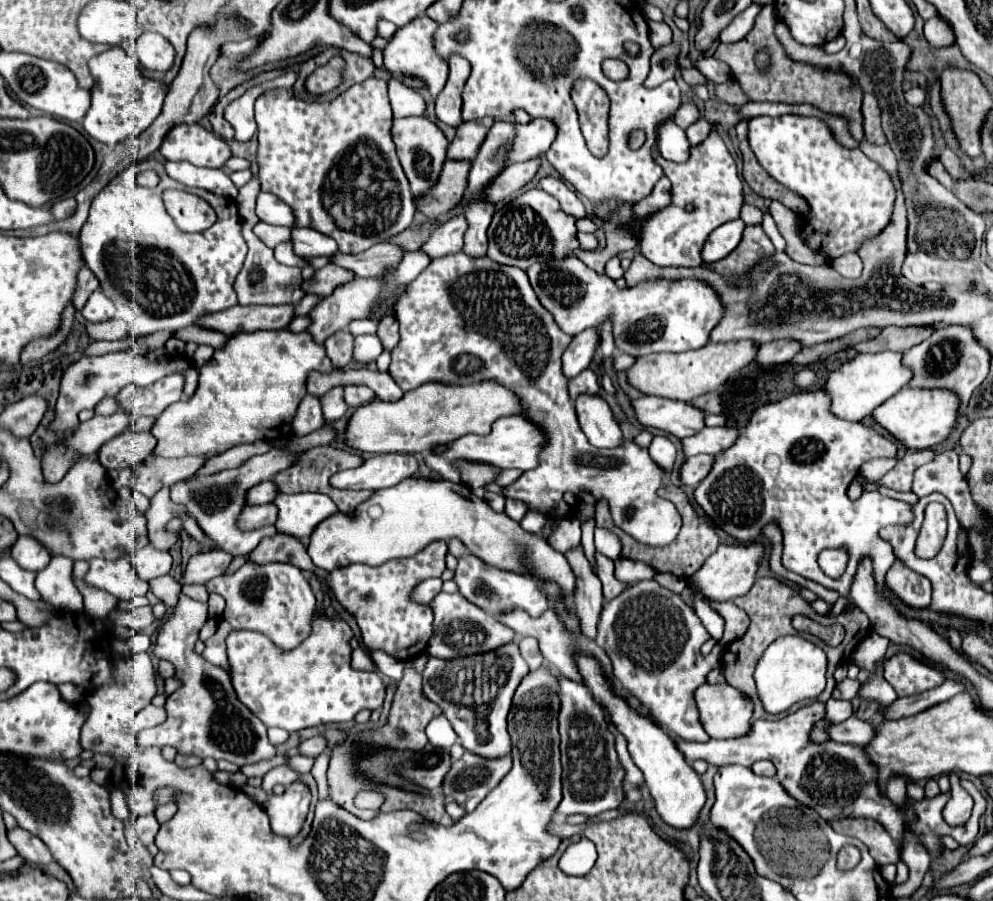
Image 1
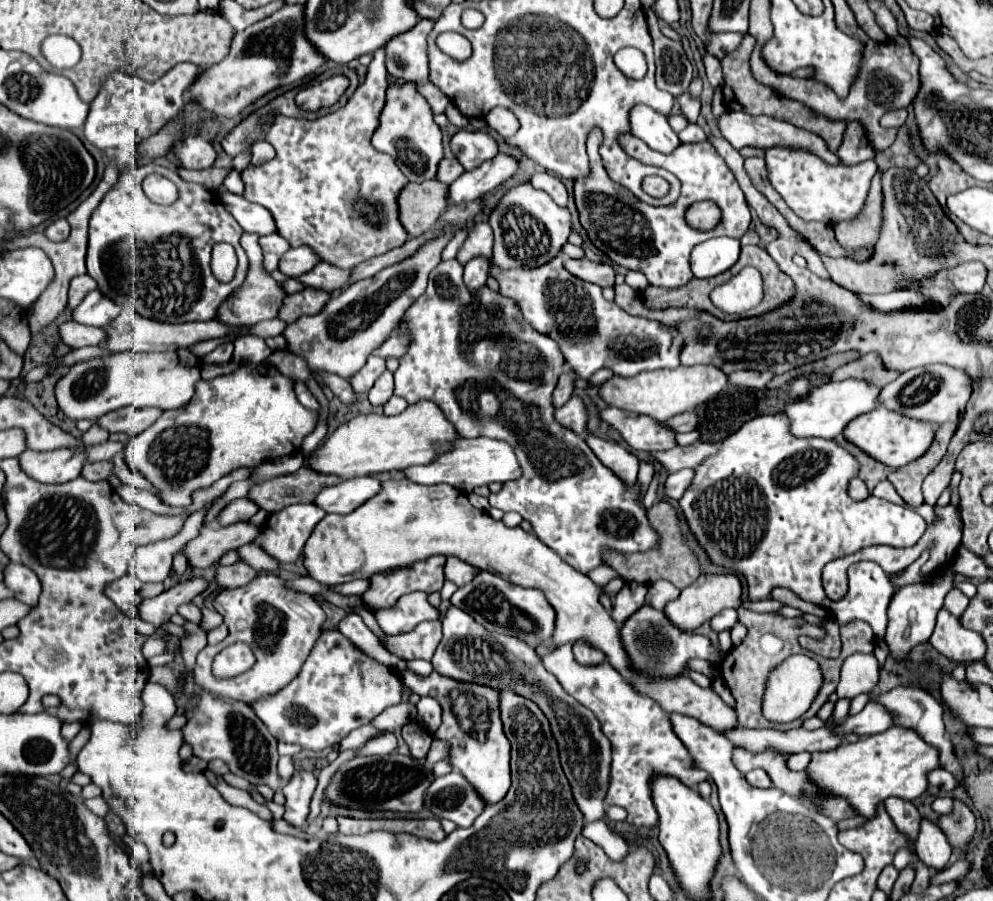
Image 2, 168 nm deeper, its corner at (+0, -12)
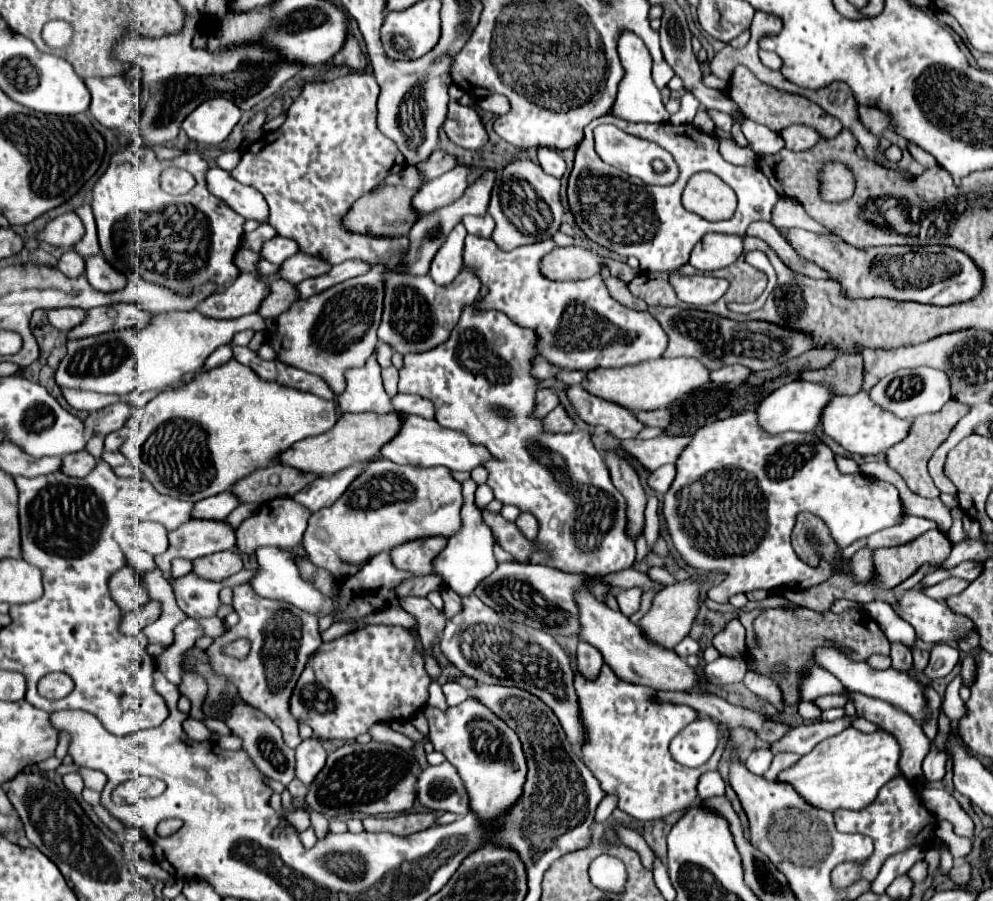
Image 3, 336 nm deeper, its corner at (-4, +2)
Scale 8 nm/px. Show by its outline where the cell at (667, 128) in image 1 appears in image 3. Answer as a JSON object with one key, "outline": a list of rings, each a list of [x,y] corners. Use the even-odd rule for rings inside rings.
{"outline":[[[622,33],[620,41],[618,41],[618,55],[622,61],[622,67],[626,69],[626,75],[618,87],[618,97],[616,103],[612,107],[612,113],[616,117],[624,117],[626,121],[634,121],[634,123],[670,123],[670,113],[666,111],[664,103],[662,103],[662,95],[660,89],[654,85],[650,71],[652,71],[652,57],[646,49],[646,45],[634,35],[634,33]]]}

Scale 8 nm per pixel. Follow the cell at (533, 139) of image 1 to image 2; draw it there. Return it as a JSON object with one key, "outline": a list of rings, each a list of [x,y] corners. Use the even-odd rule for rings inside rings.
{"outline":[[[496,155],[490,161],[484,161],[480,167],[472,171],[464,171],[450,187],[448,187],[448,207],[458,203],[468,203],[480,199],[484,193],[492,191],[506,179],[516,173],[516,159],[510,155]]]}

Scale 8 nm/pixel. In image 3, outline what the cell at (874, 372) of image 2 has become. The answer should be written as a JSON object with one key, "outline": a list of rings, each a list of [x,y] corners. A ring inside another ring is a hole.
{"outline":[[[842,353],[828,367],[818,371],[804,371],[800,377],[806,381],[830,381],[830,385],[838,389],[838,395],[854,395],[864,385],[864,359],[862,353]]]}

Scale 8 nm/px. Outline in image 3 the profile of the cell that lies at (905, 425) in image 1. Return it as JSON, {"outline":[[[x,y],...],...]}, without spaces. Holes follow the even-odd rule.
{"outline":[[[860,391],[856,395],[834,397],[834,401],[830,401],[830,405],[826,407],[826,413],[822,413],[824,433],[838,441],[846,451],[858,455],[878,455],[888,451],[892,445],[908,437],[910,427],[912,427],[910,419],[900,419],[894,413],[882,409],[870,399],[866,391]]]}

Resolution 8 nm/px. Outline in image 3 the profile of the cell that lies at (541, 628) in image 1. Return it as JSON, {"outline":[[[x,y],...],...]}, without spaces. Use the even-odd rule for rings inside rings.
{"outline":[[[606,663],[602,665],[602,671],[596,679],[588,679],[580,671],[576,671],[574,687],[576,687],[576,693],[578,693],[578,701],[582,705],[582,719],[588,727],[588,741],[586,741],[586,745],[582,745],[582,761],[594,773],[594,777],[600,781],[602,791],[618,797],[618,807],[622,811],[626,811],[628,815],[632,815],[640,821],[658,821],[658,819],[664,819],[670,813],[676,813],[680,809],[690,807],[690,803],[696,801],[696,797],[698,797],[696,795],[698,775],[716,770],[725,750],[730,735],[730,729],[726,725],[718,723],[718,727],[724,735],[720,738],[720,745],[711,758],[698,769],[688,769],[684,765],[678,765],[672,759],[668,747],[670,747],[670,741],[688,723],[692,723],[698,717],[696,711],[692,711],[686,705],[674,705],[674,703],[660,701],[656,689],[622,681],[620,677],[614,675],[610,665],[606,665]]]}

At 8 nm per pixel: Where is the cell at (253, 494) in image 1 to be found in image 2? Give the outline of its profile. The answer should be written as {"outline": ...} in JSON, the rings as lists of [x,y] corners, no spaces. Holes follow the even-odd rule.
{"outline":[[[248,497],[234,499],[218,513],[216,521],[222,527],[226,527],[226,525],[232,525],[232,523],[238,523],[238,521],[248,521],[252,515],[256,515],[256,511],[258,511],[258,505],[254,501],[250,501]]]}

